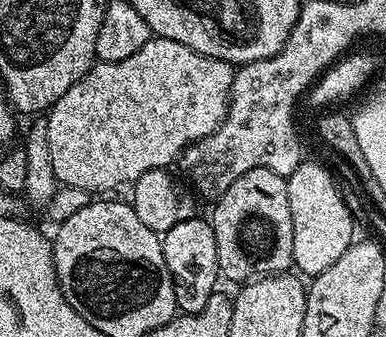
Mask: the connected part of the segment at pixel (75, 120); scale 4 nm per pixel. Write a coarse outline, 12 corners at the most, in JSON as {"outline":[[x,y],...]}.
{"outline":[[152,37],[46,115],[62,187],[169,168],[230,108],[231,64]]}

